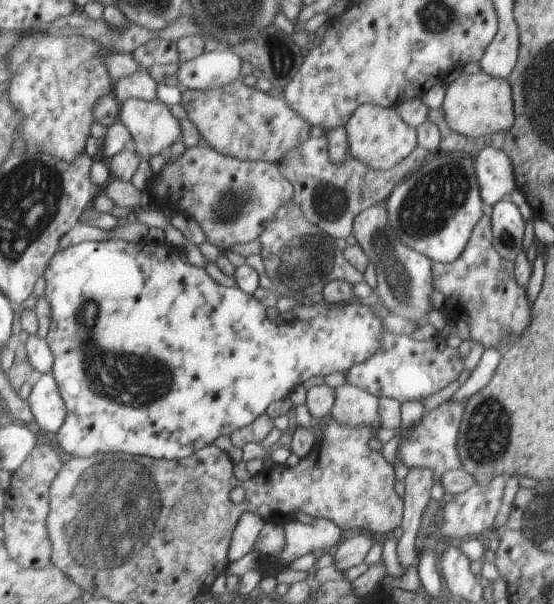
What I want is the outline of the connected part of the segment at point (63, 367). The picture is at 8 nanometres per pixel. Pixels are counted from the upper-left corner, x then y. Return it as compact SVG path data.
M123 238L117 239L108 239L103 241L86 241L77 245L72 245L63 249L58 249L54 256L51 258L51 261L47 264L44 274L42 275L45 278L47 283L45 288L45 300L50 305L51 312L51 323L49 328L49 333L46 337L47 345L51 350L51 353L54 357L54 366L51 370L52 376L57 382L59 393L63 398L63 401L66 405L66 418L64 419L64 424L61 426L61 429L55 434L52 438L52 441L55 443L57 449L63 454L71 454L73 457L95 457L106 454L126 454L126 455L143 455L152 457L153 459L167 459L171 460L182 460L192 456L196 451L202 450L204 447L213 445L215 440L223 435L231 435L234 431L238 429L250 426L261 414L266 413L267 408L271 404L283 400L283 398L288 397L291 392L300 384L304 383L306 380L313 378L313 376L323 376L329 375L330 373L343 372L345 373L349 368L352 368L354 365L362 364L365 360L368 360L373 354L381 347L381 340L383 337L384 328L382 326L382 319L375 316L372 312L371 307L362 305L362 304L347 304L343 308L331 308L325 314L319 314L311 320L298 320L294 319L292 321L277 321L271 323L271 320L267 318L266 307L258 302L253 295L246 294L241 288L238 288L235 283L232 285L221 285L218 284L215 280L211 279L211 276L208 276L205 268L197 268L197 266L192 266L185 256L179 256L179 251L177 248L171 246L170 244L159 244L157 242L145 241L143 243L137 242L132 244L130 241L125 241Z

